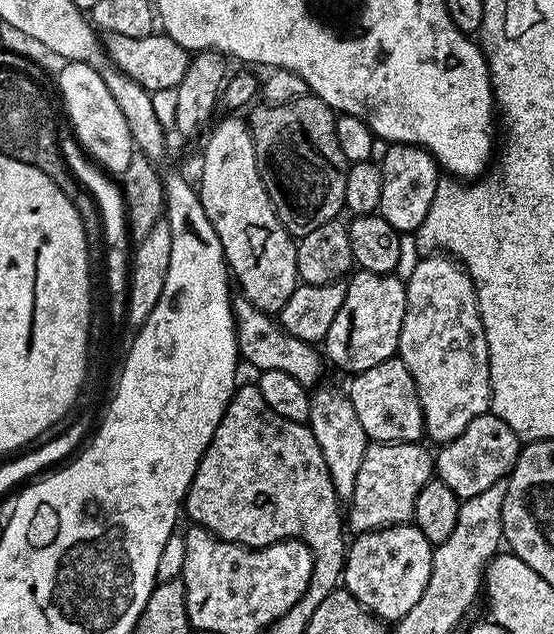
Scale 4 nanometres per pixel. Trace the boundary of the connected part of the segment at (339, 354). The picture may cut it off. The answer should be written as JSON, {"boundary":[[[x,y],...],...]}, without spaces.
{"boundary":[[[357,270],[347,280],[342,309],[338,309],[338,317],[334,317],[330,333],[326,333],[322,344],[323,354],[331,366],[333,363],[347,373],[365,371],[374,369],[374,365],[393,358],[399,352],[408,289],[405,280],[398,276],[396,273],[379,275]]]}

